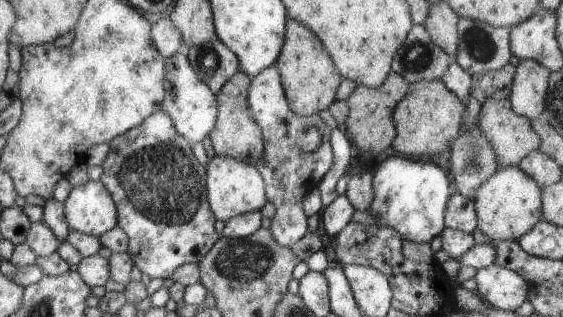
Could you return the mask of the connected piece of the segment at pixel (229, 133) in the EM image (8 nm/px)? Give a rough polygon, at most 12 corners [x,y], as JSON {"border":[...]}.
{"border":[[241,68],[215,94],[216,155],[254,164],[263,133],[247,102]]}

